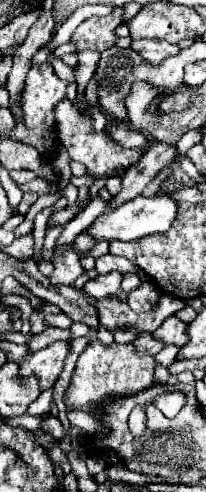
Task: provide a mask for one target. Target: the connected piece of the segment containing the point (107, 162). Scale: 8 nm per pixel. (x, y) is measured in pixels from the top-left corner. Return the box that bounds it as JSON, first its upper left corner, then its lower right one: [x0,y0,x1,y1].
[55,99,141,179]

